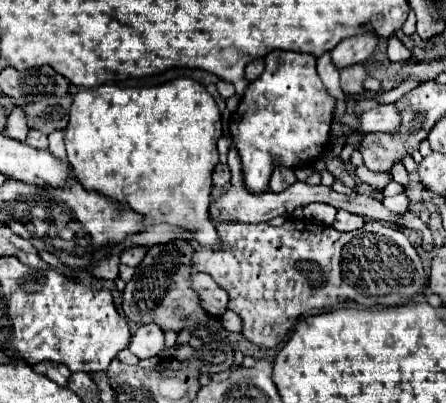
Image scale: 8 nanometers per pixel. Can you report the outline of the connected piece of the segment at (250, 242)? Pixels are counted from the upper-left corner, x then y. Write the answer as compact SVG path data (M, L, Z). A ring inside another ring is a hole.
M286 220L278 228L268 226L266 222L218 222L216 232L224 246L220 250L198 246L194 250L192 264L198 272L210 274L214 282L228 292L228 308L240 316L244 338L256 346L278 346L294 322L308 310L332 308L334 304L346 300L358 302L362 306L398 304L402 300L414 298L418 290L426 286L426 276L418 252L400 228L388 226L384 222L366 222L362 228L342 234L332 226L318 226L308 220ZM318 274L322 274L324 280L318 280Z

